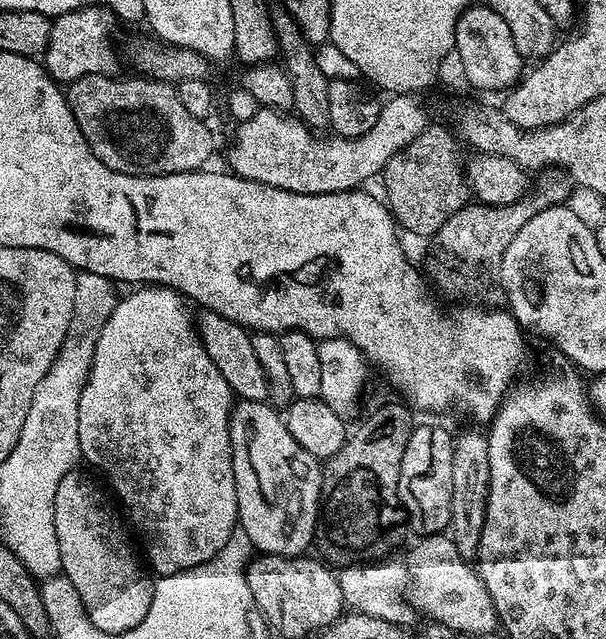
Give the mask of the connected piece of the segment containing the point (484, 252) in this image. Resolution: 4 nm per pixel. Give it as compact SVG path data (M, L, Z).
M560 168L543 169L537 176L540 177L537 180L535 177L531 191L513 204L469 202L462 210L458 210L458 214L450 214L450 218L442 222L435 234L434 243L444 252L439 252L436 248L428 252L427 279L434 285L437 293L461 296L459 299L464 302L478 302L492 287L497 287L502 258L514 234L518 234L518 230L522 230L522 226L526 226L526 222L530 222L534 214L563 205L567 201L564 199L571 194L572 188L574 189L572 177Z

